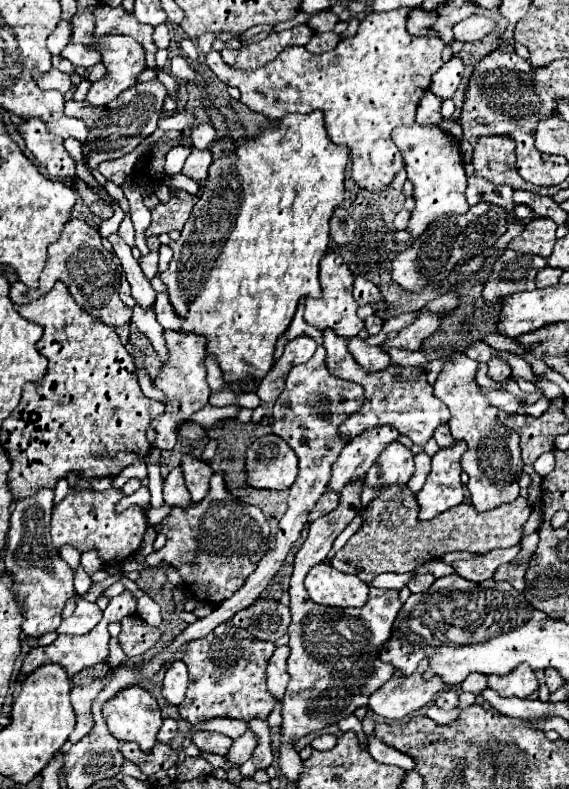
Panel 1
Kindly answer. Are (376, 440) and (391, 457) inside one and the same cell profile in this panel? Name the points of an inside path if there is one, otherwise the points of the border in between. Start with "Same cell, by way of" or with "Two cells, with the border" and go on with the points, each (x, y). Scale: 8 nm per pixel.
Two cells, with the border (362, 479), (367, 476), (368, 470), (376, 463), (380, 454), (392, 442), (397, 441)

